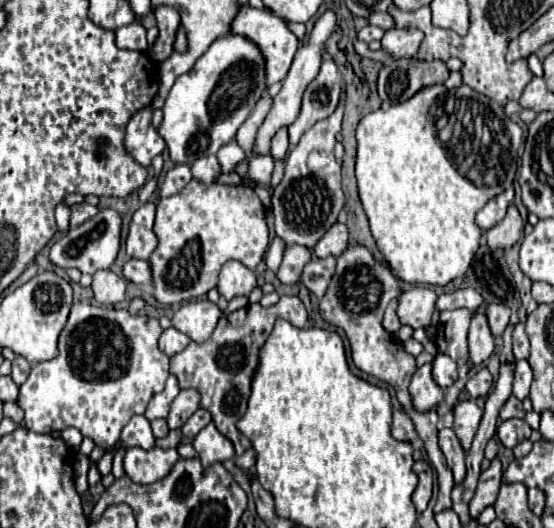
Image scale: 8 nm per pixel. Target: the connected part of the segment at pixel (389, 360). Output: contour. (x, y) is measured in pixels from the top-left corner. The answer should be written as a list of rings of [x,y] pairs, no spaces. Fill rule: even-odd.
[[[357,244],[357,246],[349,246],[339,258],[337,258],[337,272],[329,284],[327,294],[323,296],[319,308],[321,308],[321,316],[337,326],[343,328],[349,342],[351,342],[351,350],[353,350],[353,362],[359,370],[377,376],[383,382],[389,382],[395,392],[397,392],[397,400],[401,402],[401,406],[405,408],[405,412],[409,414],[409,418],[415,424],[415,430],[419,434],[419,438],[423,440],[425,452],[433,464],[433,468],[437,470],[437,482],[439,482],[439,496],[437,496],[437,504],[435,504],[435,512],[447,510],[451,508],[451,490],[455,486],[453,482],[453,474],[451,468],[445,464],[443,452],[437,444],[437,412],[435,410],[427,410],[427,412],[417,412],[413,408],[411,402],[411,394],[407,394],[407,386],[411,382],[411,376],[415,374],[415,358],[403,350],[403,344],[399,342],[399,338],[391,332],[387,332],[381,322],[383,322],[383,312],[389,304],[391,298],[397,298],[401,294],[399,288],[399,280],[391,274],[389,266],[379,264],[373,254]]]

